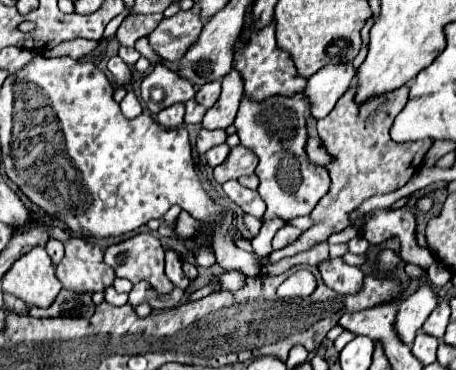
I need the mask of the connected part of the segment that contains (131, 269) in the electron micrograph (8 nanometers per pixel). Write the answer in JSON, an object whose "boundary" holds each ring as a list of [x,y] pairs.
{"boundary":[[[138,233],[122,243],[110,245],[104,253],[104,261],[116,271],[118,277],[124,277],[136,285],[136,281],[150,281],[158,293],[170,293],[174,285],[164,275],[164,247],[152,233]]]}

